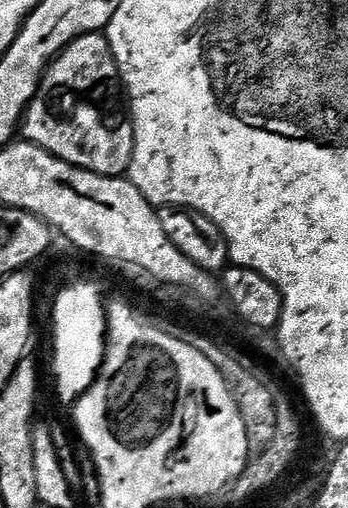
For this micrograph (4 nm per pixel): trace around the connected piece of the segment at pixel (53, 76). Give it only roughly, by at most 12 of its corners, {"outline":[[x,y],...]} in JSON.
{"outline":[[109,38],[49,62],[24,140],[104,177],[128,174],[133,119]]}

